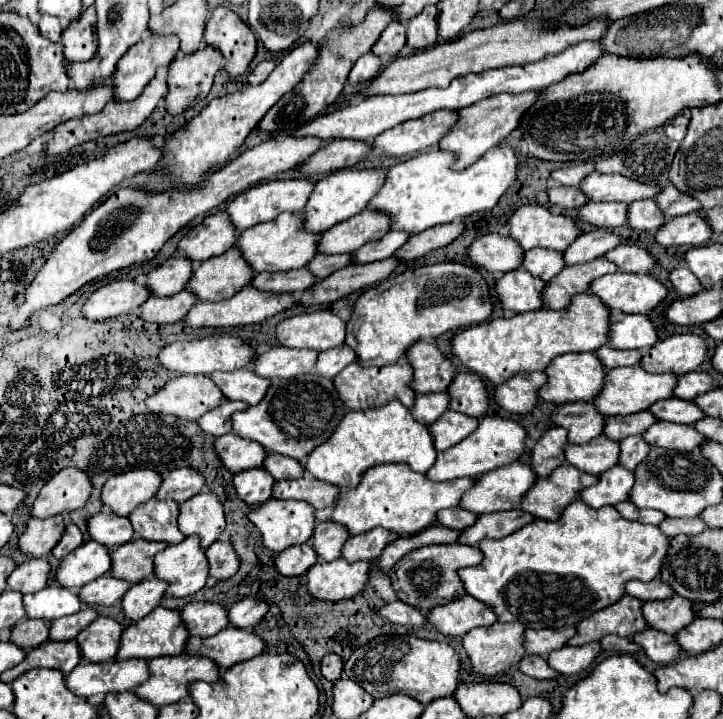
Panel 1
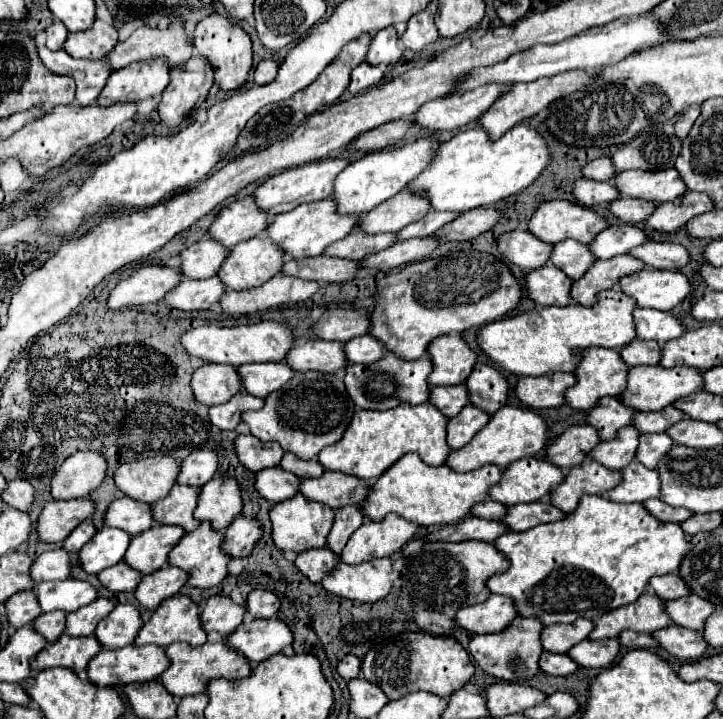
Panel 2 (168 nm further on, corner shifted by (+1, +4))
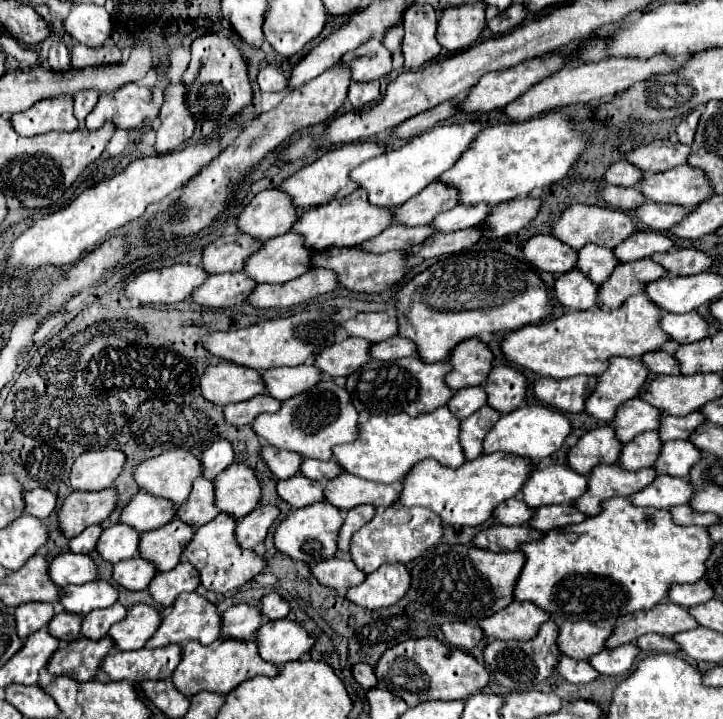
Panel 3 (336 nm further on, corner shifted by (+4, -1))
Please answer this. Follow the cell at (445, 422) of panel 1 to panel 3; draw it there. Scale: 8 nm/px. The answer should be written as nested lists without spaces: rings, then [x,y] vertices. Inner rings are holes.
[[[484,405],[484,407],[480,407],[480,411],[472,413],[468,419],[464,419],[460,423],[462,425],[460,427],[460,445],[464,449],[466,459],[480,457],[482,441],[498,419],[500,419],[500,413],[488,405]]]

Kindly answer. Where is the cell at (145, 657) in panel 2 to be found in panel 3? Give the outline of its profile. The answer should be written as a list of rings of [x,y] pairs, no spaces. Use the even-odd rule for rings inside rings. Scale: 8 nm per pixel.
[[[166,645],[158,649],[112,651],[104,657],[100,669],[110,681],[130,681],[134,685],[152,679],[166,679],[180,663],[180,645]]]

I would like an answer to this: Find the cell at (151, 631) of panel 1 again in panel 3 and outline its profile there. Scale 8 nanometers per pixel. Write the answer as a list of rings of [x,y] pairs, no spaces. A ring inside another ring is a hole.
[[[180,593],[172,603],[172,607],[166,611],[160,627],[150,637],[146,647],[156,649],[170,643],[182,643],[182,641],[198,641],[202,645],[210,645],[218,637],[220,637],[220,611],[216,609],[216,605],[200,597],[198,593]]]

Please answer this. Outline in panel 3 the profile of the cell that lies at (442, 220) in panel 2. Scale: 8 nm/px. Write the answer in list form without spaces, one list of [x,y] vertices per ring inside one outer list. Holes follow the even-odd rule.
[[[478,203],[478,205],[456,205],[450,211],[444,211],[436,215],[436,219],[430,223],[430,227],[436,227],[434,233],[450,233],[460,231],[468,227],[476,227],[484,221],[484,217],[490,213],[492,207]]]

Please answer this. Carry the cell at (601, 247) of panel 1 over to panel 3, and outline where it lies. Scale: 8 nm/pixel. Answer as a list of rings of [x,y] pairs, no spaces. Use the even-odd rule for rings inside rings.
[[[638,231],[636,235],[630,235],[624,243],[616,245],[616,257],[626,263],[626,261],[636,261],[636,259],[646,259],[654,253],[664,253],[674,247],[674,241],[668,235],[656,233],[656,231]]]

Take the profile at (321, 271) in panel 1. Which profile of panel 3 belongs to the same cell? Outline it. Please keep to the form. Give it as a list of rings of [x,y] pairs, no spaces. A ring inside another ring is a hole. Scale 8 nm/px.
[[[392,225],[386,227],[376,239],[368,239],[368,243],[362,243],[360,249],[368,253],[388,253],[388,251],[404,251],[412,245],[422,243],[432,235],[432,229],[428,225],[424,227],[404,227],[404,225]]]

